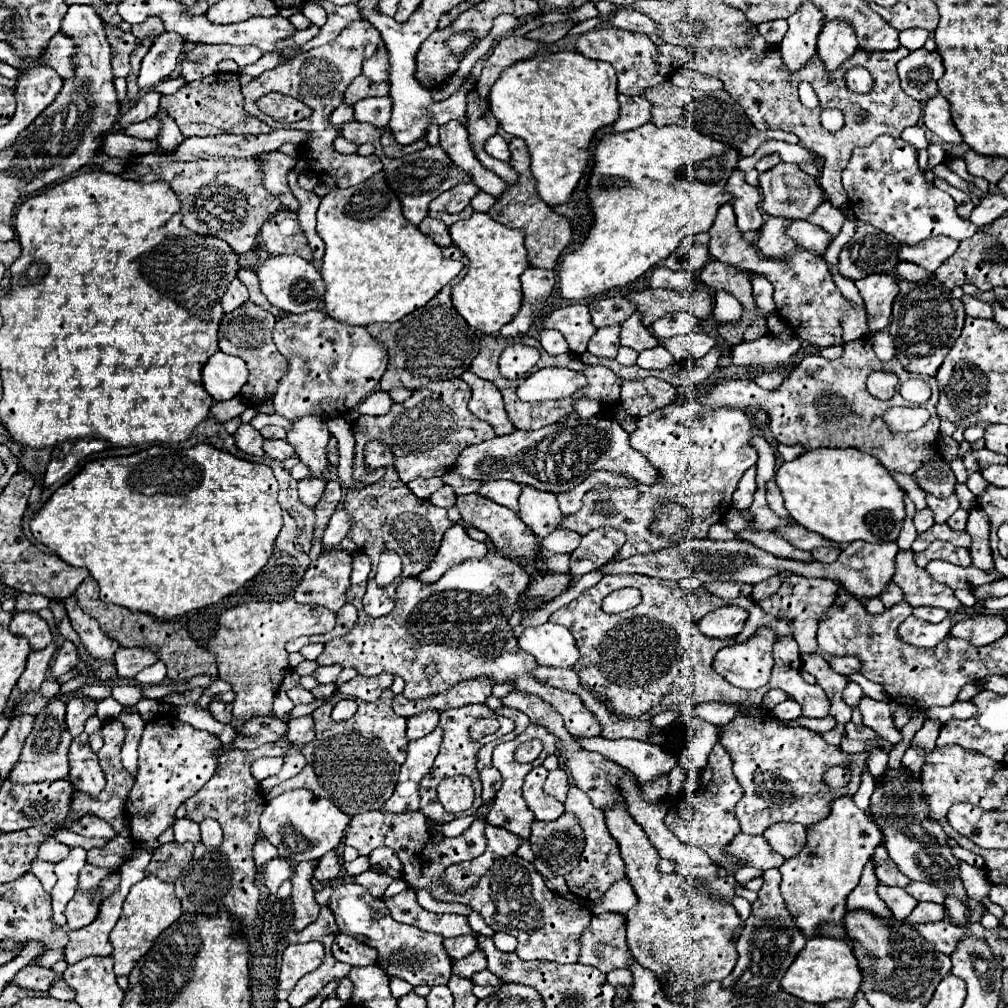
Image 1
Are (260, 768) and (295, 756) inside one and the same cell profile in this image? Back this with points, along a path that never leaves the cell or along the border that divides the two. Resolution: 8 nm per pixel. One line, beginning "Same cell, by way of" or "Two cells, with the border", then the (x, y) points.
Two cells, with the border (260, 783), (265, 778), (274, 776), (275, 774), (278, 774), (281, 771), (281, 768), (285, 763), (284, 755)

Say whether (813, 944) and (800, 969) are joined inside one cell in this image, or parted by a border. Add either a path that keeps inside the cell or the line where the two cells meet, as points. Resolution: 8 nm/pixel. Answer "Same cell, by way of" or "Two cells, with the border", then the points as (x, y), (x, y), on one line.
Same cell, by way of (808, 957)

